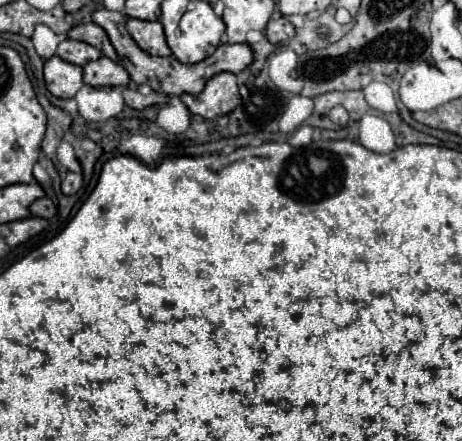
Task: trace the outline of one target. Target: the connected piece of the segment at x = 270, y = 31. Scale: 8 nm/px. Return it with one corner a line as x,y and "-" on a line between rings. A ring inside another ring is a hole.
278,17
278,19
268,23
266,37
272,45
284,45
294,37
294,27
286,17

